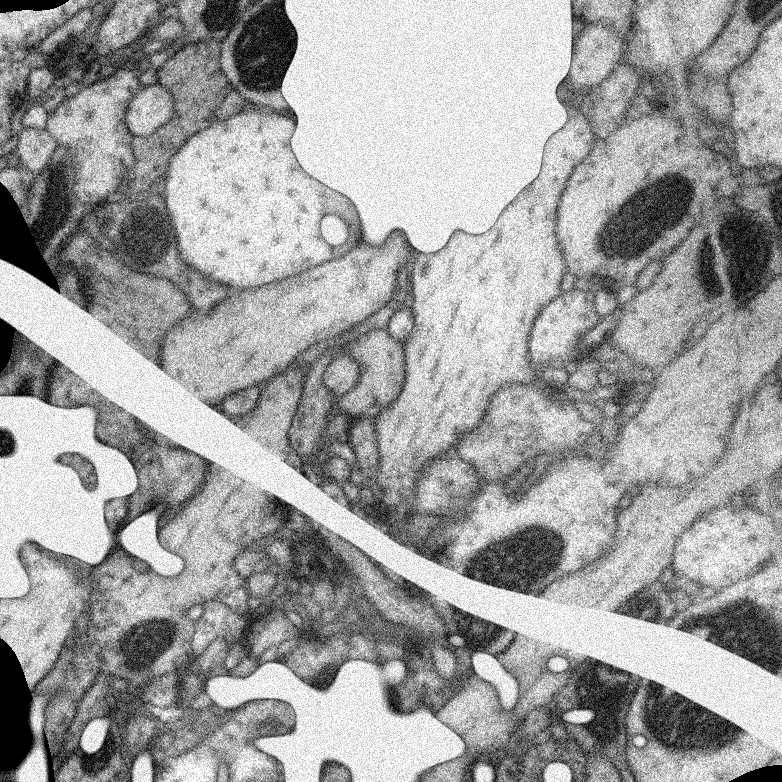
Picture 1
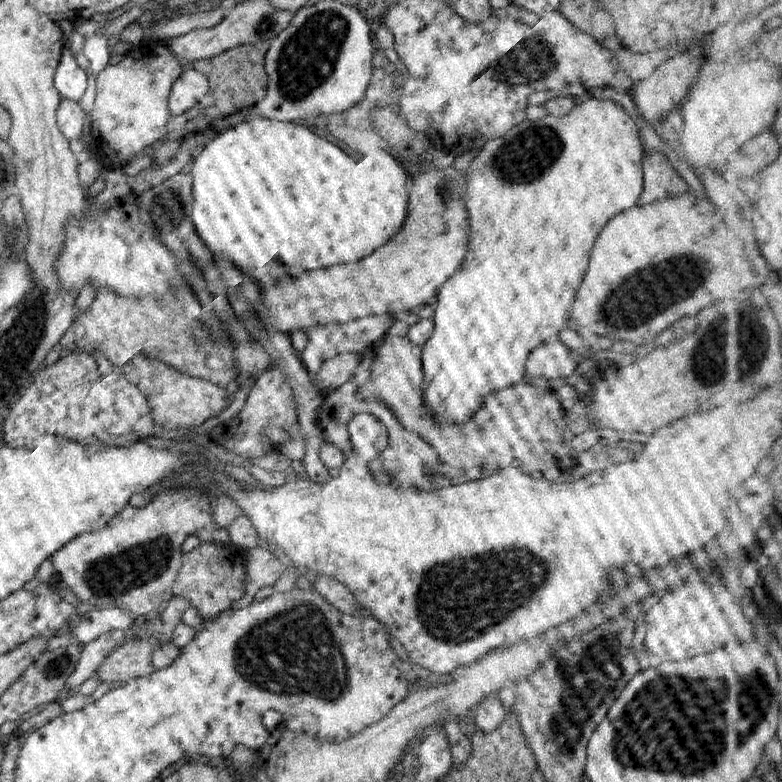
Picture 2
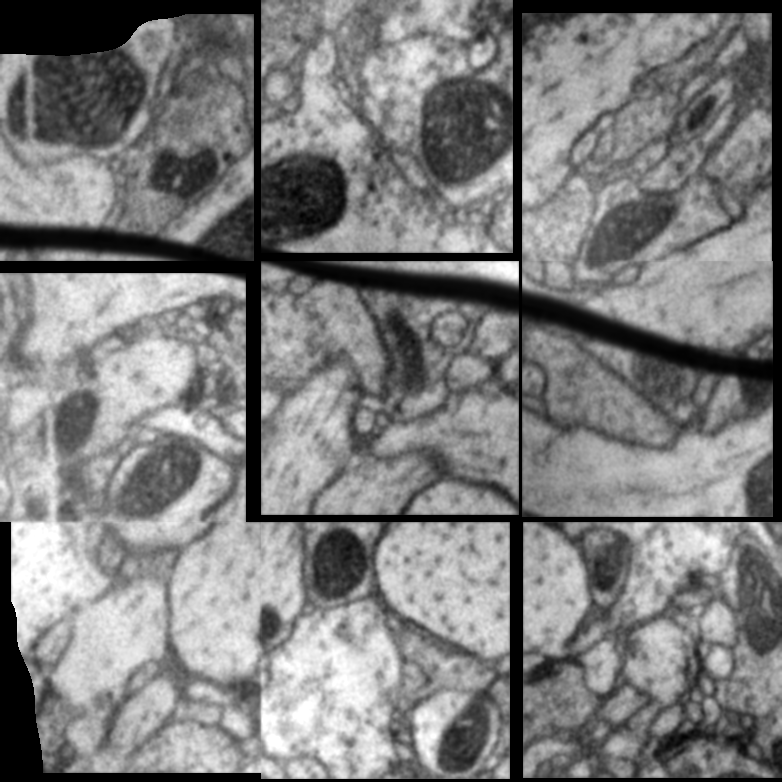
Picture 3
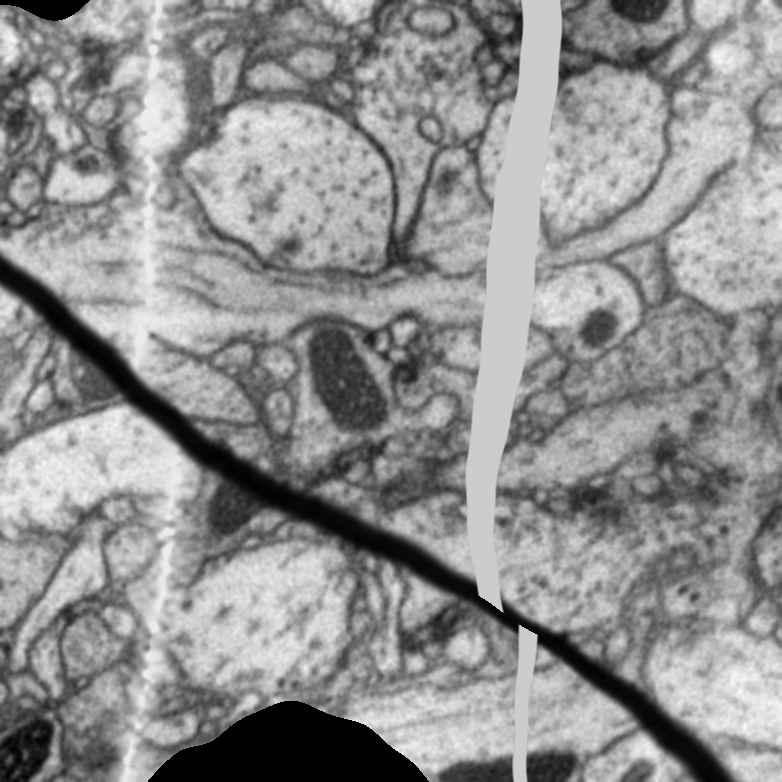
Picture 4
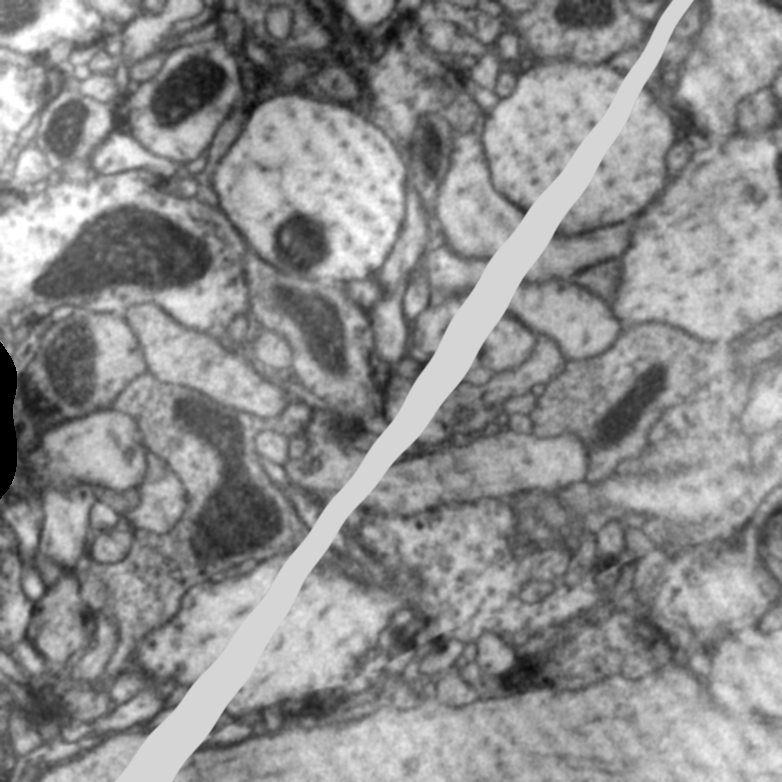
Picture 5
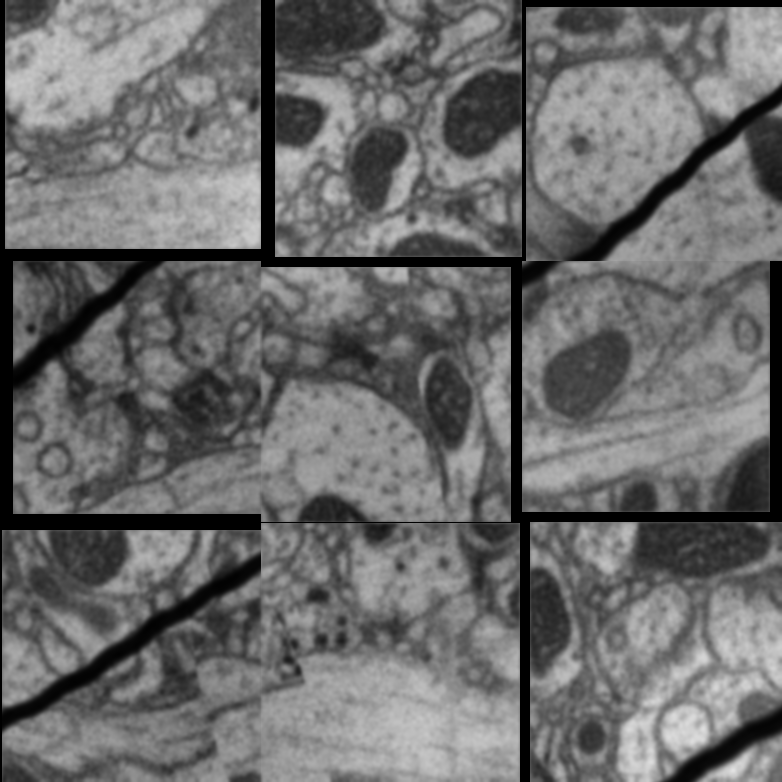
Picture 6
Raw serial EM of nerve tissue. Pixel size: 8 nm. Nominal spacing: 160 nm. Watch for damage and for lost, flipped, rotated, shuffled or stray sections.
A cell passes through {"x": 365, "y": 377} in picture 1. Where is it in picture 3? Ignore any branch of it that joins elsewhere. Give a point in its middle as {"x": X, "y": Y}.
{"x": 277, "y": 335}

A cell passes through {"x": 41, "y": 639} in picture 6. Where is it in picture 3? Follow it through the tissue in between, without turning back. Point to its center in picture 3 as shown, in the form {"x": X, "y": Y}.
{"x": 463, "y": 371}

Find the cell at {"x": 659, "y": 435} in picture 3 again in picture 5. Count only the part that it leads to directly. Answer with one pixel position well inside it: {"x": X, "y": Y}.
{"x": 175, "y": 355}

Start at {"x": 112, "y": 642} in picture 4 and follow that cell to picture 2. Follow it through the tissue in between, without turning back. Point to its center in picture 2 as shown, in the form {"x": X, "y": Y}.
{"x": 131, "y": 660}

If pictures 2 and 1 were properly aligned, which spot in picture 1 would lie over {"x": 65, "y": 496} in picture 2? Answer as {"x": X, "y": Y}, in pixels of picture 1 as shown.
{"x": 74, "y": 587}

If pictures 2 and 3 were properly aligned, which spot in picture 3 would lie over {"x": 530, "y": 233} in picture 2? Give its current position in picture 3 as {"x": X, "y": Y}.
{"x": 261, "y": 532}

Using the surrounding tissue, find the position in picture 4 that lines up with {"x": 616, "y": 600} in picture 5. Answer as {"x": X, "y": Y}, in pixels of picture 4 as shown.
{"x": 586, "y": 607}

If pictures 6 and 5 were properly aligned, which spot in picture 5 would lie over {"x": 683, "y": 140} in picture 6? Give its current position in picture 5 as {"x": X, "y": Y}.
{"x": 665, "y": 140}

